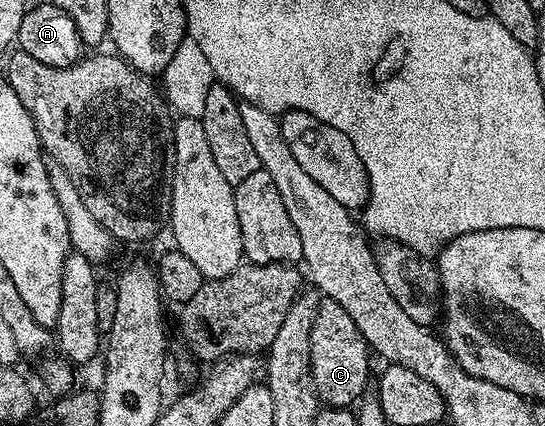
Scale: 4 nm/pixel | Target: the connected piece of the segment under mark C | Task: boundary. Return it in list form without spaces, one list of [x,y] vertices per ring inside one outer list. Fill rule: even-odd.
[[[320,298],[317,315],[313,317],[313,327],[309,333],[309,353],[311,380],[320,404],[347,409],[364,398],[363,390],[367,387],[367,374],[371,371],[373,355],[361,329],[357,329],[353,317],[349,317],[349,313],[345,313],[337,301]]]

